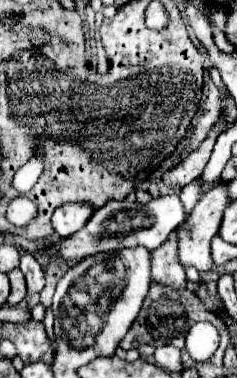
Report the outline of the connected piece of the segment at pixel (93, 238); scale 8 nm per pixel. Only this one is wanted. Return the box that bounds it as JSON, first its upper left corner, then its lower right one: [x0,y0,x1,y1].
[43,195,185,263]

